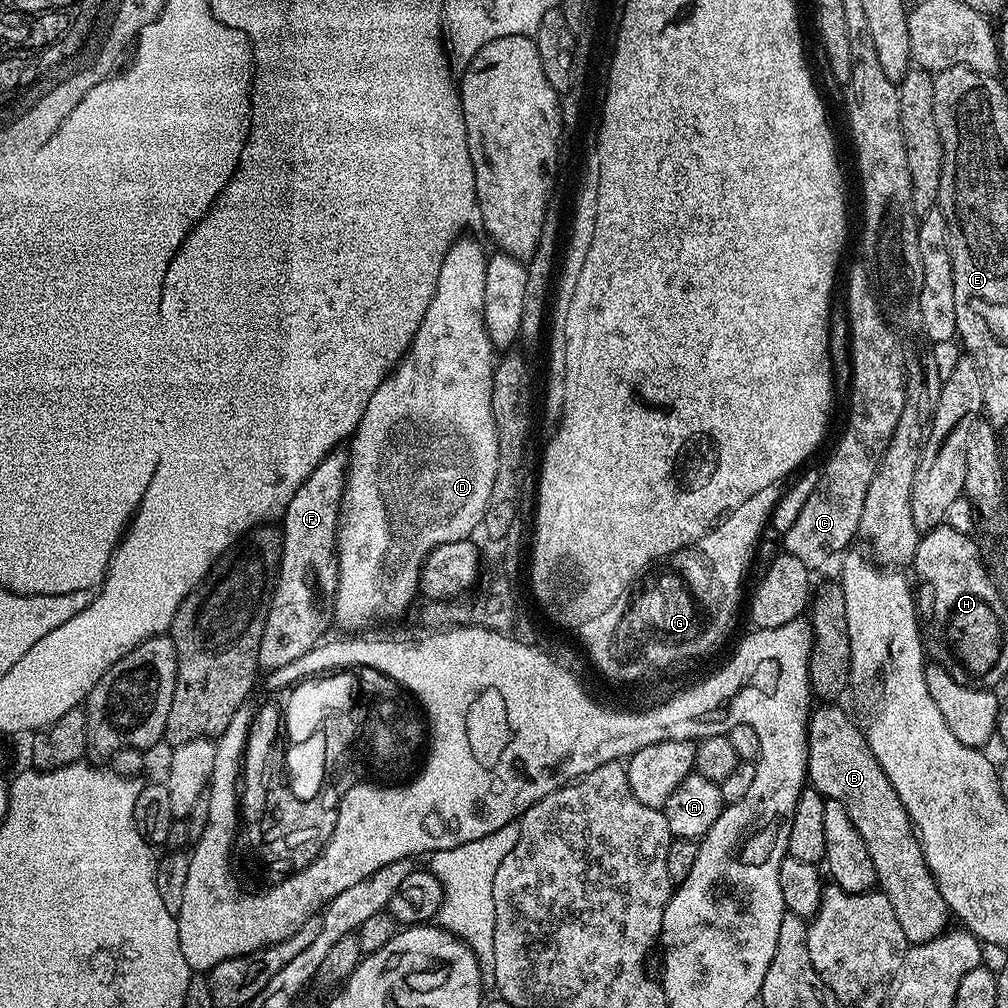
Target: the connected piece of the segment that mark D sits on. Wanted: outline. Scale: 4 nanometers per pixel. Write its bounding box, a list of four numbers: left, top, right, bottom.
[334,260,498,628]

